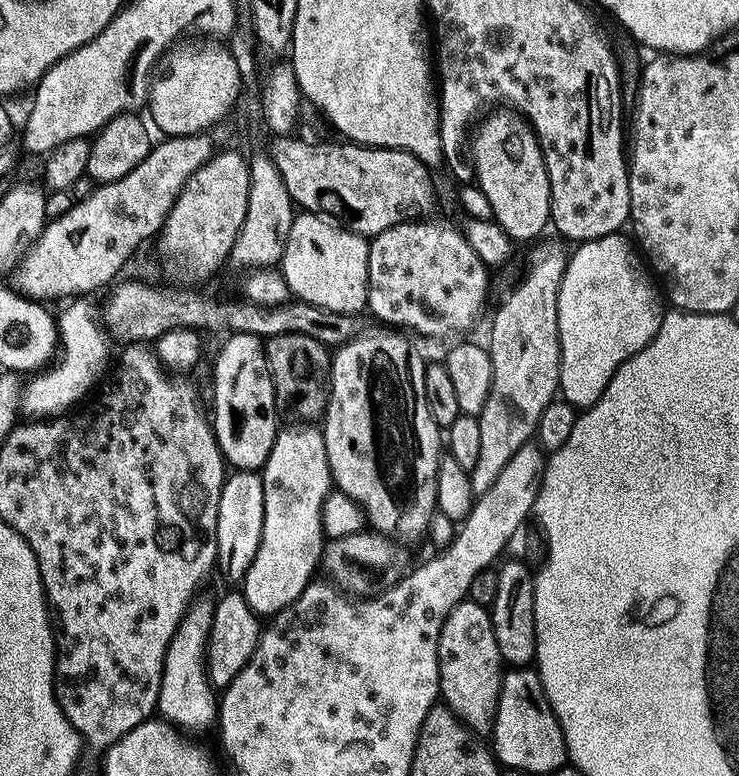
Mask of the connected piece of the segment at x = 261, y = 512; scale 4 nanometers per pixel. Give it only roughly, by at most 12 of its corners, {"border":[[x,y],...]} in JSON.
{"border":[[229,471],[218,502],[216,568],[239,585],[258,554],[263,475]]}

